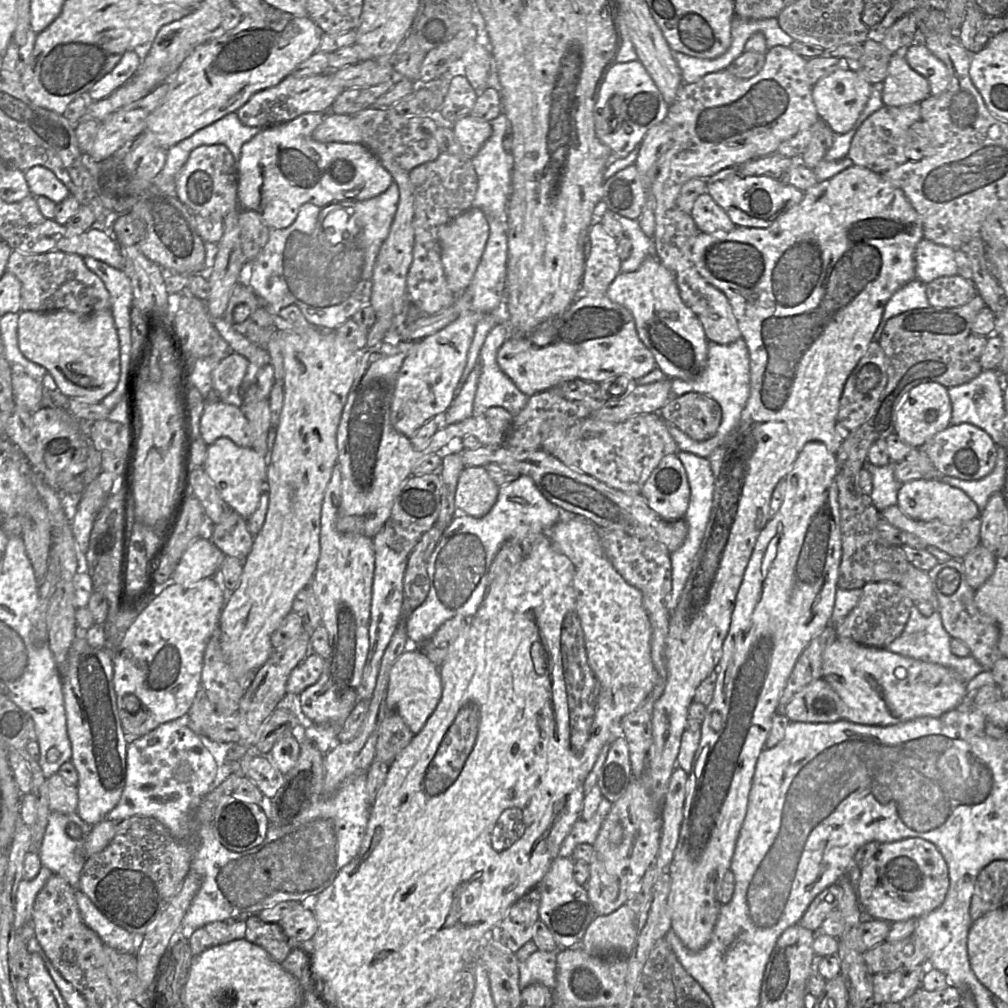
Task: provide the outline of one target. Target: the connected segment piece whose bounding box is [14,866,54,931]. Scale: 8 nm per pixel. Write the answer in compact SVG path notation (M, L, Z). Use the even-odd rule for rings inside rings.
M42 866L34 879L23 878L19 883L14 901L17 931L20 931L26 921L31 920L36 896L52 874L54 873L50 869Z

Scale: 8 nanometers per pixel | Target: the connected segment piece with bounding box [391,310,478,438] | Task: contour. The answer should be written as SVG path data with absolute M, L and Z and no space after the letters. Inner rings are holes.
M467 310L443 329L413 344L398 373L391 404L391 422L398 432L410 438L422 425L448 409L467 364L477 320L478 315Z

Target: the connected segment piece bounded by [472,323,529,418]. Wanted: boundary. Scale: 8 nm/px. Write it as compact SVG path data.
M498 323L490 330L481 347L481 373L473 402L473 416L484 413L490 407L499 406L514 418L529 399L497 363L497 352L509 336L509 327Z

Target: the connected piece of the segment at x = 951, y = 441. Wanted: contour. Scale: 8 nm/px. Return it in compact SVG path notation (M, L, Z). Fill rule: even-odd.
M969 423L950 425L919 448L930 458L940 475L966 481L986 477L994 470L997 461L997 444L987 432Z

